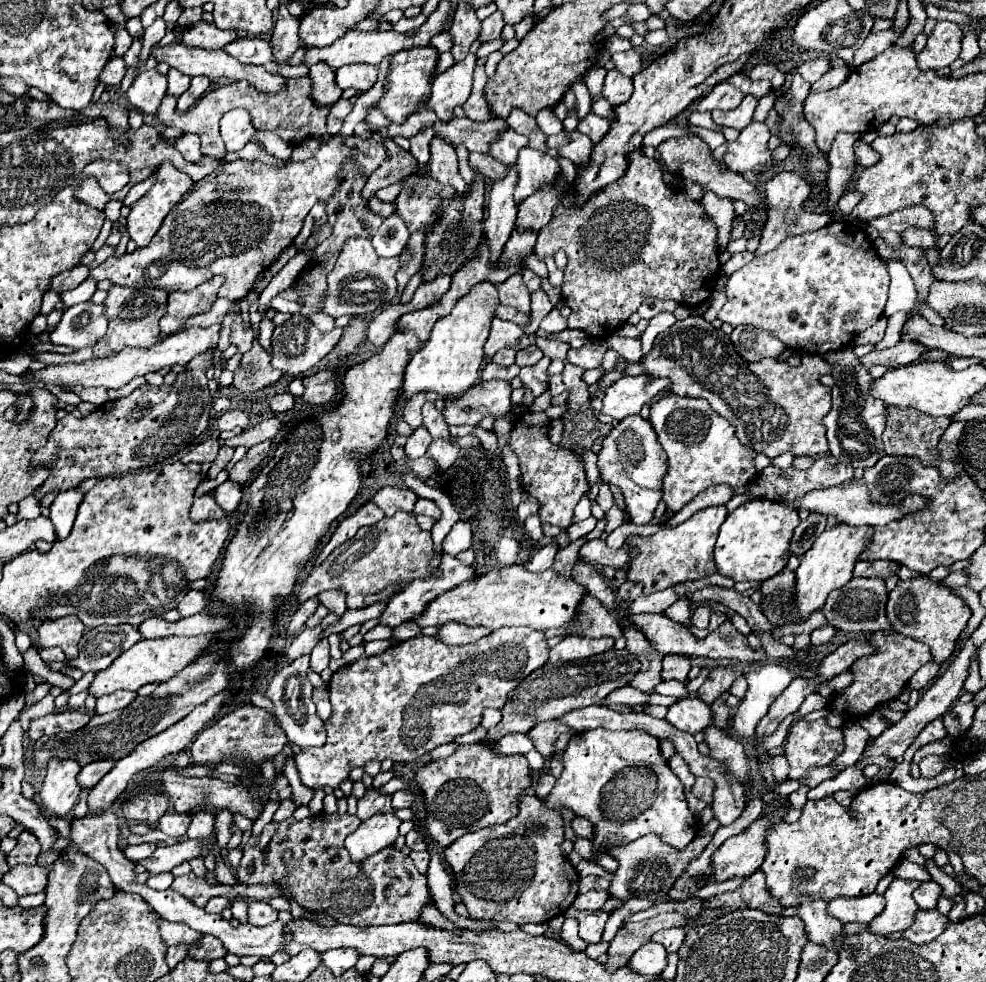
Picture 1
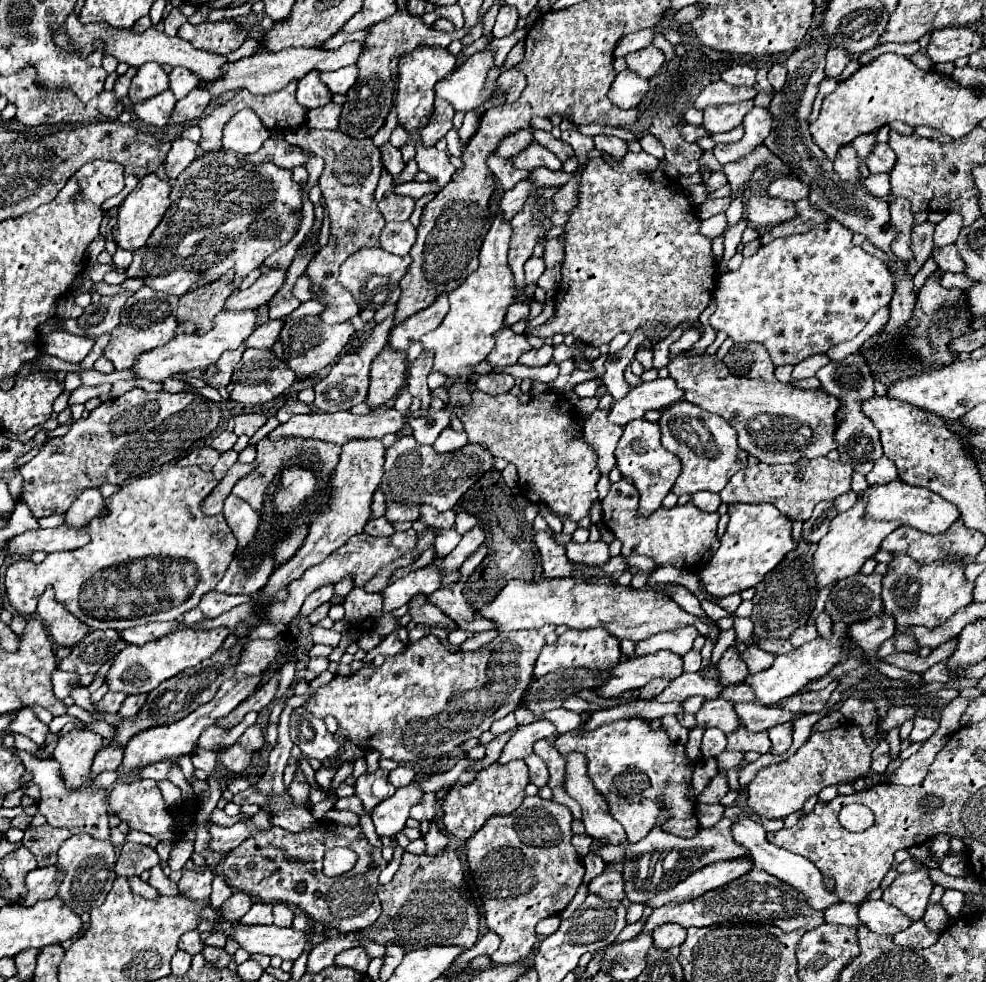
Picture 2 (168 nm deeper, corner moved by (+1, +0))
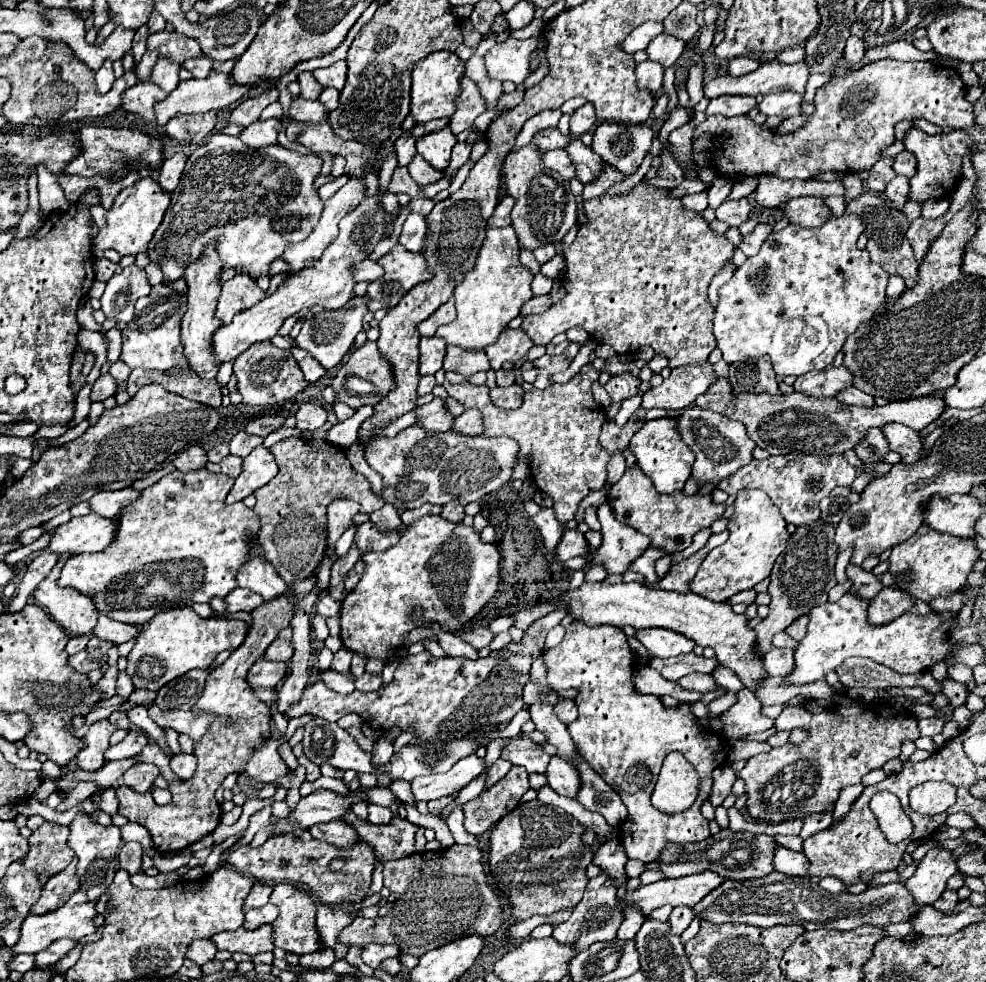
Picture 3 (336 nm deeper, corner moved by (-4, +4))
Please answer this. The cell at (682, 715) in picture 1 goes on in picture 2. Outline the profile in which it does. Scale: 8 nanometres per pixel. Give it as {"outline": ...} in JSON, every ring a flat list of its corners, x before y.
{"outline":[[725,698,703,702,701,710,697,712,697,724,703,728,719,728,725,734,731,734,739,728,739,716,735,712,735,702]]}

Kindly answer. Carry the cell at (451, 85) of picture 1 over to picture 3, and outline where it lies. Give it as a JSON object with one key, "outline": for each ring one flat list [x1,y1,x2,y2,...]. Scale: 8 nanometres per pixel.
{"outline":[[532,36,528,40,508,38,506,42,496,44,484,54,484,64,488,76,494,80,512,80,514,84,524,82,530,76,530,54,538,48,538,38]]}

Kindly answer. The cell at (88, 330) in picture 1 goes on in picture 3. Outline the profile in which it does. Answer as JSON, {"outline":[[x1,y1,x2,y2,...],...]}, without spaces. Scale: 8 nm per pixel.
{"outline":[[136,264,124,268,124,272,112,276,106,284,106,292,102,296,102,312,106,318,114,318,118,322,130,322,134,304,138,298,150,294,150,284,146,280,146,272]]}

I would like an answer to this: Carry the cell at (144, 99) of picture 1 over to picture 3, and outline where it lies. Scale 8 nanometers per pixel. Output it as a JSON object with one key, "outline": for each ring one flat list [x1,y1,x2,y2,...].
{"outline":[[158,58,156,66,152,68,150,82,154,82,154,84,160,86,160,88,164,88,164,92,172,92,172,90,178,86,178,82,180,82,180,78,178,78,178,68,180,68,178,64,168,62,168,60,164,60,164,58]]}

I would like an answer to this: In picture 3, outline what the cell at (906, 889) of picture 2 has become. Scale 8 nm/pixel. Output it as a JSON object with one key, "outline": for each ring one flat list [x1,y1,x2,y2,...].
{"outline":[[936,848,926,852,920,860,912,878,904,882,910,896,918,906,934,904,938,896,946,888,946,880,956,872,956,862,952,860,950,852,944,848]]}

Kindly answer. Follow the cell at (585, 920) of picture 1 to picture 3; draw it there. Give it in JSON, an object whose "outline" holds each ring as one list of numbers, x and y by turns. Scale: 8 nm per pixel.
{"outline":[[600,872,600,876,588,880,584,898,580,900,580,904,574,908,572,916,562,922,560,926,554,928,554,938,560,944,572,944,576,948,576,952,586,950,590,944,594,942,602,942,602,940,612,940,616,938,616,932,622,924,622,912,620,908,616,908,616,886,610,882,606,872]]}

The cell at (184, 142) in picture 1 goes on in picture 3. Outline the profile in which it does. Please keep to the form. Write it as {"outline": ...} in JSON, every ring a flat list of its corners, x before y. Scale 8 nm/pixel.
{"outline":[[176,152,174,156,166,158,164,164,162,164,162,174,158,178,158,184,172,192,176,186,178,186,178,180,180,180,180,174,184,170,184,162,186,162,186,154,184,152]]}

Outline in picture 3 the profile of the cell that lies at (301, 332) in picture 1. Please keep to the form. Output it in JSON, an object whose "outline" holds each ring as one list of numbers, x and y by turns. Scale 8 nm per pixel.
{"outline":[[356,298,356,306,350,308,350,310,340,310,340,318,332,320,332,312,324,310,320,314,314,314,312,318,306,318,304,324,302,324,302,330,300,334,294,338,296,346,308,350,320,364,322,368,334,368,342,358,344,354,348,352,348,348,354,344,354,338,356,334,362,330,362,318,364,314,368,312,366,304,364,304,364,298]]}

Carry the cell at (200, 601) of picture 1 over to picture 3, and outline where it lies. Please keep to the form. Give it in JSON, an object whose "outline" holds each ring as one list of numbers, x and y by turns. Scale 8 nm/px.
{"outline":[[234,588,226,598,224,598,224,604,226,604,226,610,228,612,238,612,238,610,244,610,244,612,250,612,254,610,256,606,260,606,264,602,264,598,248,588]]}

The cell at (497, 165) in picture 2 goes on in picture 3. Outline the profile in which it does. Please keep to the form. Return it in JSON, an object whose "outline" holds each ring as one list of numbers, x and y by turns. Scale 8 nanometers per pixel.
{"outline":[[532,144,506,156,504,176,508,194,516,198,516,206,512,208,512,226,518,234,520,250,536,250,548,242,562,240,576,224,576,200,568,182,542,166,540,152]]}

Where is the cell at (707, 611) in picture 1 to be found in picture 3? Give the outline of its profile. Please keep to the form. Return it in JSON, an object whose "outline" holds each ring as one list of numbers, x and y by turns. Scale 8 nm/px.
{"outline":[[666,628,638,630,636,638,650,652,650,656,656,656,656,658,670,658,670,656,686,654,686,652,692,652,696,646,694,640,688,640,684,634,678,634]]}

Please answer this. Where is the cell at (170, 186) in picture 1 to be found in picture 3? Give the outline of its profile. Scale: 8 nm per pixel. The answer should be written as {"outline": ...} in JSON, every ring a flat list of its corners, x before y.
{"outline":[[150,176,148,178,142,178,138,180,134,186,130,188,124,188,116,200,114,200,114,206,108,210,106,214,106,220,108,220,108,226,104,230,98,232,98,236,92,240,92,250,94,250,94,256,96,258,102,258,104,256,104,250,108,248,114,248,118,250,120,256,126,256,126,254,140,254,140,252,146,252,146,246,150,242,150,238,154,236,156,228,160,226,162,218,164,218,164,212,170,204,170,194,164,192,160,188,160,184,156,180,152,180]]}

